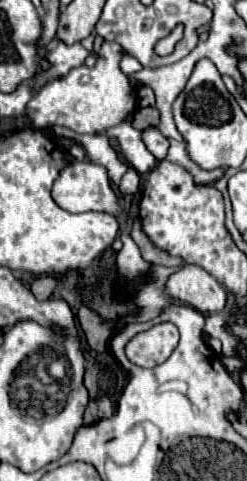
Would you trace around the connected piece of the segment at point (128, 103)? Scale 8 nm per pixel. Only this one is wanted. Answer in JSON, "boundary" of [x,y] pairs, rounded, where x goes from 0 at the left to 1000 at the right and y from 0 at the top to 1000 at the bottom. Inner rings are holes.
{"boundary":[[[425,85],[393,114],[385,139],[328,135],[312,143],[287,143],[263,160],[198,168],[158,193],[134,198],[109,218],[134,260],[150,268],[255,260],[312,277],[417,277],[498,256],[547,231],[555,202],[538,193],[538,181],[522,177],[514,156],[498,156],[498,148],[482,143],[490,119],[490,98],[457,85]]]}

